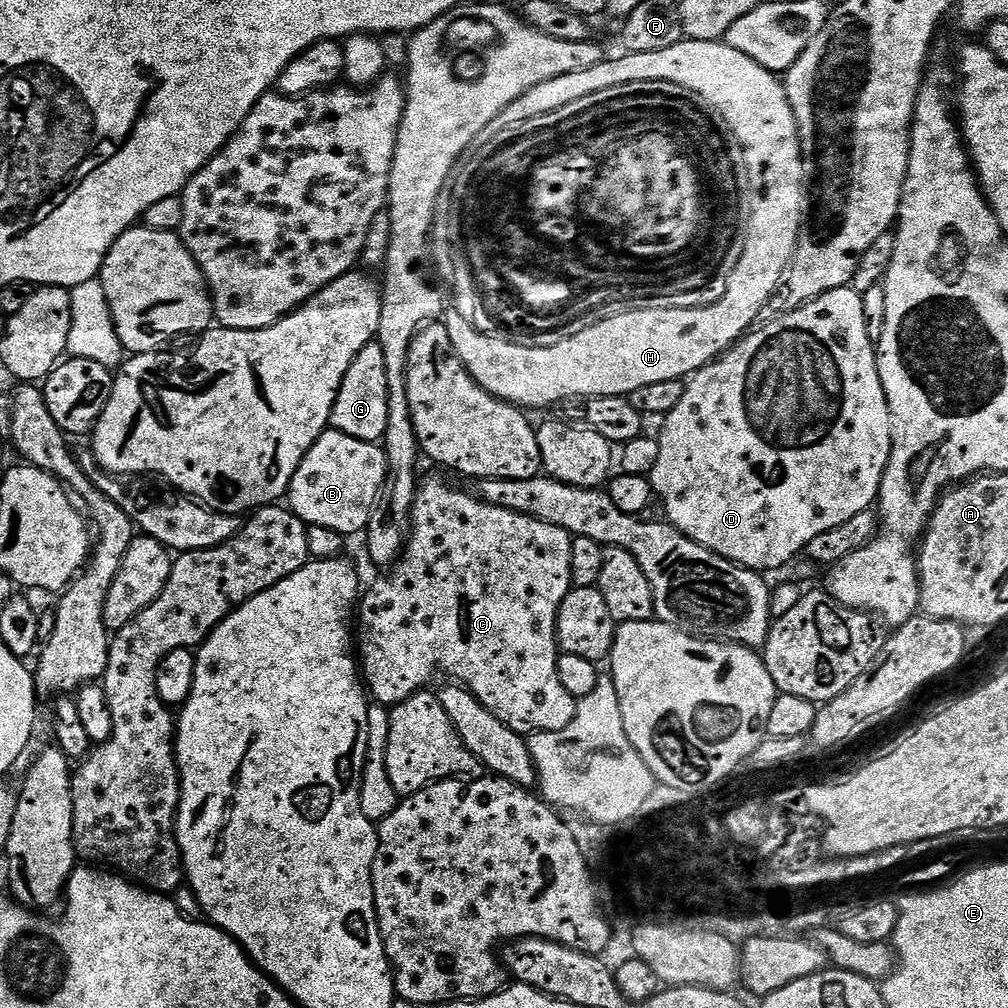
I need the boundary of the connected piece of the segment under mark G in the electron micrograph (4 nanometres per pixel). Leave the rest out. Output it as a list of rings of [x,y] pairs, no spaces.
[[[373,342],[365,346],[354,362],[350,362],[350,370],[346,370],[346,378],[342,378],[342,386],[334,402],[330,424],[335,431],[350,434],[350,438],[375,444],[383,441],[387,417],[386,358],[382,358],[382,346]]]

